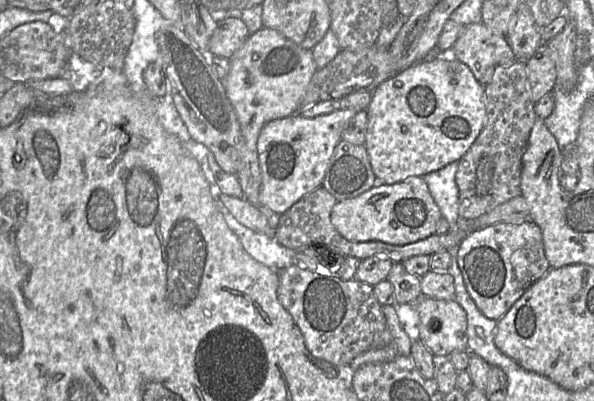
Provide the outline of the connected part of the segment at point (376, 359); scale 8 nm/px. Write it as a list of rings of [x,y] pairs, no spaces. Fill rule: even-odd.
[[[385,305],[382,306],[382,310],[391,333],[391,342],[383,348],[370,350],[357,356],[349,364],[354,371],[367,363],[385,363],[399,356],[411,356],[412,342],[401,327],[395,307],[393,305]]]

